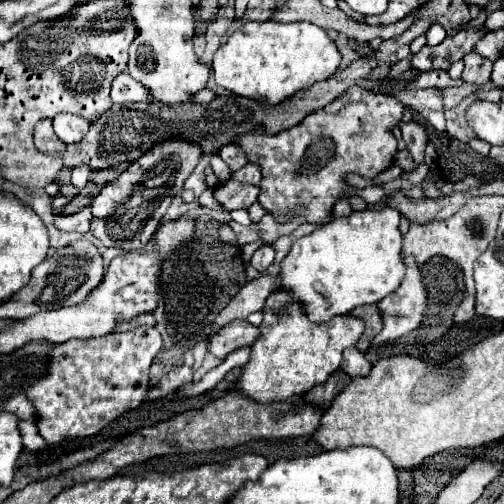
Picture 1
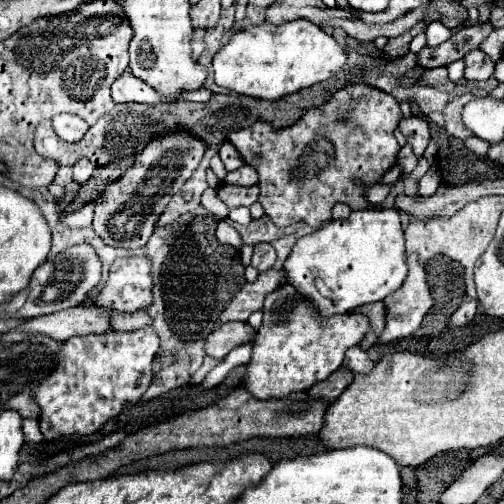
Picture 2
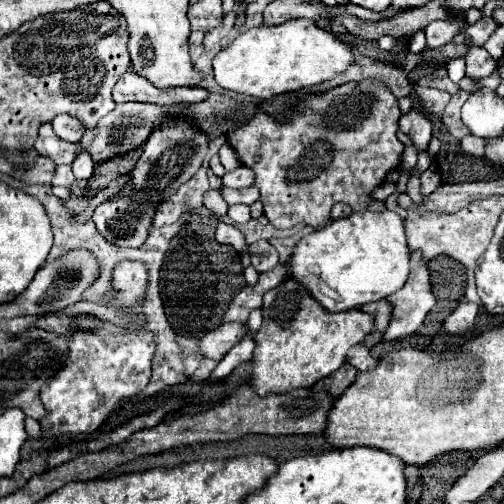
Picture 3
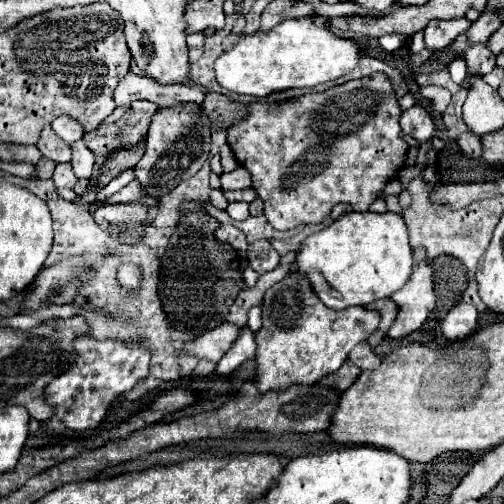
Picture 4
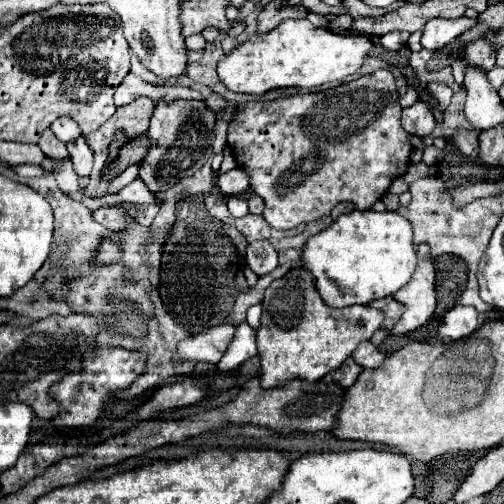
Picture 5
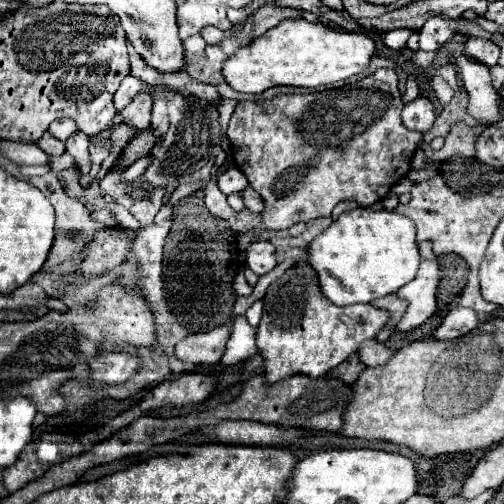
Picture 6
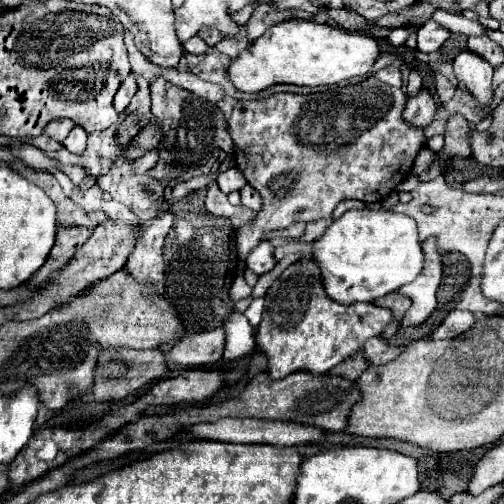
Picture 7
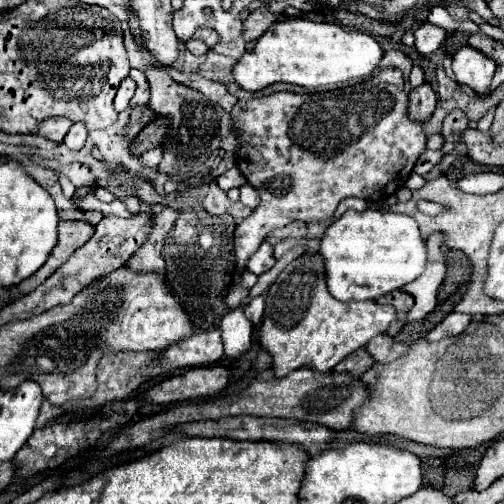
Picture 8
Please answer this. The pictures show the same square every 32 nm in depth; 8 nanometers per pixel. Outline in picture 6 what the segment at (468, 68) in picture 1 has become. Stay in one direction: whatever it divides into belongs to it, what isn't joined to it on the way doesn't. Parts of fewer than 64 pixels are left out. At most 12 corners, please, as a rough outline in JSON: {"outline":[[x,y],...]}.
{"outline":[[470,38],[464,54],[492,68],[500,48],[486,38]]}

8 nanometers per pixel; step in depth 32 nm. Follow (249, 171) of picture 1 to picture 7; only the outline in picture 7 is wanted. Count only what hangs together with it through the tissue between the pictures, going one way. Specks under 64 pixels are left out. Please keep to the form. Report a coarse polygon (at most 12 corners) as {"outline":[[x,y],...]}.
{"outline":[[238,168],[220,172],[216,182],[224,194],[242,190],[248,182]]}

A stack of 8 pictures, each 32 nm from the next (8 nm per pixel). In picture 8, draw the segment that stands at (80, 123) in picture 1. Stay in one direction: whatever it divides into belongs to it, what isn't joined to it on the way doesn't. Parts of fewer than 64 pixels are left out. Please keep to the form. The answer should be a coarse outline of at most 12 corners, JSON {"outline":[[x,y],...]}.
{"outline":[[68,118],[44,120],[40,136],[62,142],[72,126]]}

